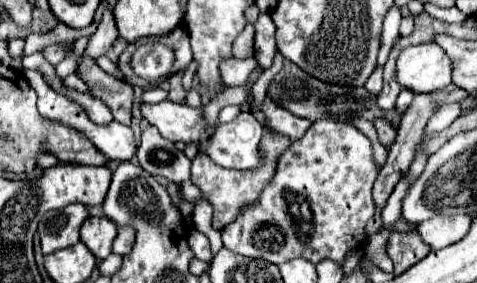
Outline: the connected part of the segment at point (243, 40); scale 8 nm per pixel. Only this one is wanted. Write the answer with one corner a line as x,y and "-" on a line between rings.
248,24
242,34
234,40
234,56
236,58
252,58
254,56
254,26

